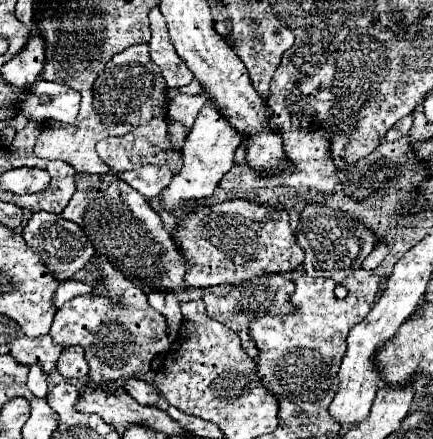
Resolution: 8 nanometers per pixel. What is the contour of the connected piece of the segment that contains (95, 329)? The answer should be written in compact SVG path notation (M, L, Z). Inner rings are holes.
M96 256L94 264L102 264L102 272L106 272L106 288L102 288L102 284L94 284L92 294L76 296L58 308L50 336L64 348L84 348L86 360L90 364L92 384L106 384L122 376L142 376L150 370L152 358L170 348L166 318L150 308L144 292L126 280L118 270L114 270L106 260ZM100 292L106 292L106 296L102 298ZM112 300L122 300L122 304L112 304Z

